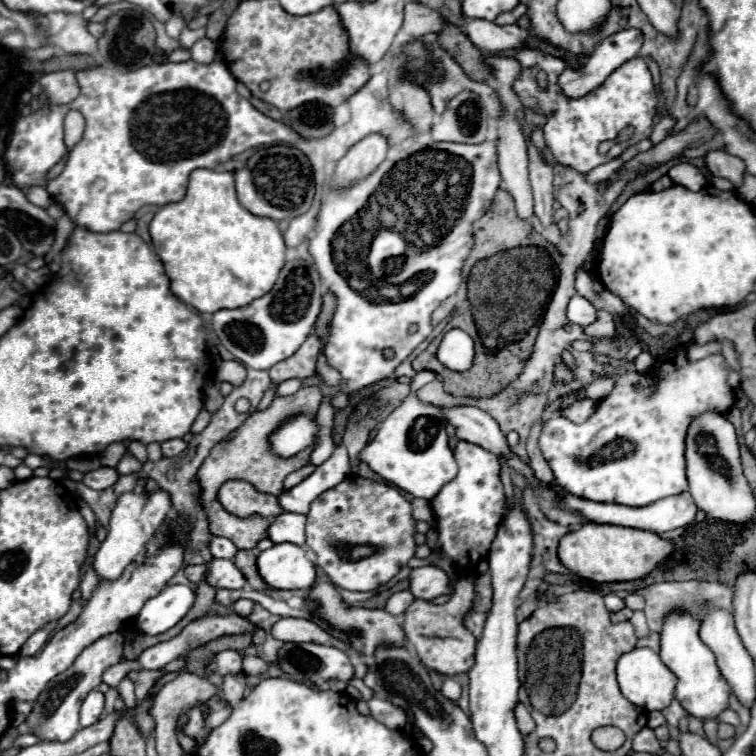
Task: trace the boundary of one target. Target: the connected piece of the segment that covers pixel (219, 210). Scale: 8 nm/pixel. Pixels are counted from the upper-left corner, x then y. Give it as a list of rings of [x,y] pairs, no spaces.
[[[200,168],[200,170],[194,170],[190,174],[190,184],[188,184],[188,190],[186,190],[186,196],[184,200],[180,202],[174,202],[174,204],[166,204],[162,208],[158,208],[158,212],[154,214],[152,222],[150,222],[150,236],[152,236],[152,244],[154,244],[154,252],[158,254],[158,258],[162,260],[164,264],[164,270],[166,270],[166,276],[170,278],[170,288],[174,292],[174,296],[178,296],[180,300],[184,300],[188,306],[196,308],[198,312],[218,312],[222,308],[240,308],[240,306],[248,306],[252,300],[264,296],[276,282],[278,278],[278,272],[280,268],[284,266],[284,252],[286,252],[286,246],[284,246],[284,238],[278,230],[278,224],[270,218],[258,218],[254,214],[250,214],[246,208],[240,206],[238,198],[236,198],[236,190],[234,190],[234,174],[232,172],[216,172],[216,170],[206,170],[206,168]]]

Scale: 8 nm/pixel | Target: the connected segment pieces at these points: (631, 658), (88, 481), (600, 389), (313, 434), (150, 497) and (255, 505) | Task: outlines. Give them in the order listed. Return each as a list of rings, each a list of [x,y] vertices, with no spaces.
[[[634,648],[626,654],[622,654],[616,662],[616,678],[620,692],[634,704],[634,706],[646,706],[646,710],[662,710],[666,708],[674,698],[676,688],[676,676],[674,672],[660,660],[660,656],[652,648]]]
[[[102,466],[98,470],[86,472],[82,478],[82,484],[86,484],[92,490],[104,490],[104,488],[110,488],[116,480],[118,480],[118,472],[114,468]]]
[[[616,375],[598,378],[588,386],[585,386],[586,396],[589,399],[600,401],[611,392],[615,383]]]
[[[300,412],[284,420],[268,436],[268,444],[276,456],[288,460],[288,458],[294,458],[298,452],[318,444],[318,438],[320,438],[318,420],[306,412]]]
[[[156,490],[152,494],[146,492],[128,492],[122,494],[116,502],[116,508],[112,510],[110,528],[106,540],[100,544],[96,556],[94,556],[94,570],[100,580],[118,580],[128,564],[132,564],[146,542],[156,534],[156,530],[162,526],[164,518],[172,512],[170,496],[164,490]]]
[[[244,480],[224,482],[218,492],[218,500],[230,514],[240,518],[250,518],[254,514],[260,514],[262,518],[270,520],[284,512],[284,508],[278,502],[278,496],[260,492],[250,482]]]

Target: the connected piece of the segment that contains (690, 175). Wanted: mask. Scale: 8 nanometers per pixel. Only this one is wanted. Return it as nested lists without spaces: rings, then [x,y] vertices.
[[[680,162],[680,164],[672,166],[668,170],[668,176],[672,178],[674,184],[680,184],[692,192],[700,192],[708,184],[708,180],[698,172],[698,168],[688,162]]]

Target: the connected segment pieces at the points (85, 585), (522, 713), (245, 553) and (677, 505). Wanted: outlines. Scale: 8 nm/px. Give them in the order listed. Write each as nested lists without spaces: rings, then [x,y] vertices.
[[[92,558],[88,560],[88,572],[86,572],[86,576],[82,578],[82,582],[80,582],[80,590],[82,590],[82,604],[86,604],[86,602],[90,600],[94,588],[98,586],[98,578],[94,578],[94,570],[90,570],[90,562],[92,562]]]
[[[522,704],[516,706],[516,720],[518,720],[518,730],[520,730],[524,736],[528,736],[528,734],[536,728],[536,724],[534,724],[528,708],[522,706]]]
[[[238,550],[238,554],[234,556],[234,564],[236,568],[244,574],[244,578],[248,580],[248,584],[254,590],[266,590],[266,582],[262,582],[262,578],[258,576],[256,570],[256,554],[252,550]]]
[[[564,492],[564,500],[562,506],[564,510],[580,510],[580,514],[590,520],[590,522],[600,522],[600,524],[616,524],[616,526],[626,526],[626,528],[638,528],[638,530],[648,530],[648,532],[668,532],[668,530],[676,530],[680,526],[686,526],[694,520],[696,516],[696,504],[690,498],[688,492],[682,492],[674,498],[664,498],[662,502],[654,502],[650,506],[644,508],[630,508],[630,506],[622,506],[622,504],[600,504],[600,502],[590,502],[572,494]]]

